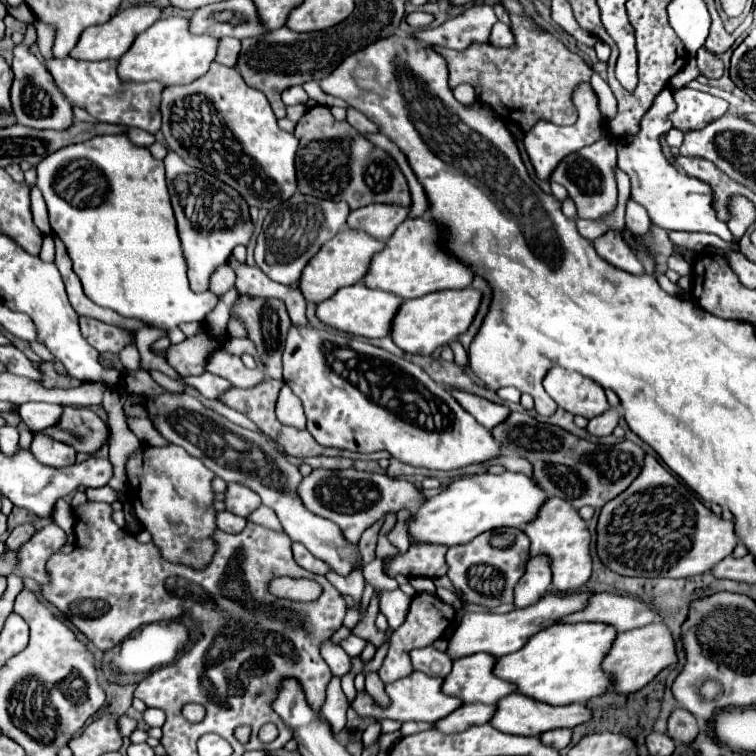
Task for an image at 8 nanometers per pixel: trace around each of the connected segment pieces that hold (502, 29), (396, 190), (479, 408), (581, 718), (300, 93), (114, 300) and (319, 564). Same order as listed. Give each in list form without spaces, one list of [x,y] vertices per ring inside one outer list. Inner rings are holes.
[[[498,21],[498,23],[492,27],[488,41],[490,41],[492,45],[496,45],[496,47],[508,47],[508,45],[512,45],[514,37],[512,37],[508,25],[502,23],[502,21]]]
[[[310,107],[294,131],[300,141],[296,153],[296,179],[298,193],[318,199],[346,201],[350,209],[360,209],[368,203],[396,203],[410,205],[408,183],[388,153],[372,145],[346,121],[336,121],[328,107]],[[308,143],[318,145],[308,145]]]
[[[450,389],[450,393],[486,429],[496,427],[500,421],[504,421],[504,417],[508,417],[510,409],[506,405],[492,403],[484,397],[478,397],[478,395],[462,391],[462,389]]]
[[[512,693],[498,701],[496,717],[490,721],[490,725],[494,725],[496,729],[500,729],[504,733],[512,733],[512,735],[542,735],[544,731],[550,731],[550,729],[562,729],[562,727],[572,729],[590,719],[592,719],[592,709],[586,707],[584,703],[570,703],[570,705],[554,707],[548,703],[536,701],[532,697],[526,697],[522,693]]]
[[[290,87],[282,93],[282,101],[286,105],[298,105],[298,103],[306,103],[308,101],[308,95],[302,87]]]
[[[100,135],[68,145],[38,163],[38,189],[50,213],[52,231],[64,241],[74,271],[84,285],[84,293],[100,307],[108,307],[124,317],[136,317],[168,331],[172,343],[182,343],[186,335],[178,329],[186,321],[204,321],[216,307],[214,293],[194,293],[188,287],[186,261],[176,233],[176,219],[164,177],[164,163],[154,159],[146,147],[134,145],[126,135]]]
[[[292,543],[292,551],[294,551],[294,559],[300,567],[304,567],[306,571],[310,573],[316,573],[316,575],[326,575],[330,571],[330,565],[324,563],[322,559],[316,559],[304,545],[300,543]]]

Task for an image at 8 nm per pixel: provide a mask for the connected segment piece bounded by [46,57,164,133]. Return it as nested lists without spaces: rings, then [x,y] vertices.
[[[52,59],[46,61],[48,71],[52,73],[56,85],[62,89],[62,93],[76,103],[78,107],[86,109],[96,121],[104,123],[118,123],[128,127],[138,127],[148,133],[156,133],[160,129],[160,95],[164,91],[164,85],[158,81],[150,83],[132,83],[132,81],[120,81],[118,77],[118,61],[116,59],[104,59],[104,61],[80,61],[80,59]]]

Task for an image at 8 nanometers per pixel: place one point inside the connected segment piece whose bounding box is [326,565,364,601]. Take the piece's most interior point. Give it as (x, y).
(353, 584)

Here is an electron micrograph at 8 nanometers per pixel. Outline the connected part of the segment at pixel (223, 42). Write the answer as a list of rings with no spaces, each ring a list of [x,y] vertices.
[[[232,37],[220,39],[220,49],[218,49],[218,57],[216,57],[218,63],[222,63],[226,67],[236,67],[238,55],[240,55],[240,41],[236,41]]]

